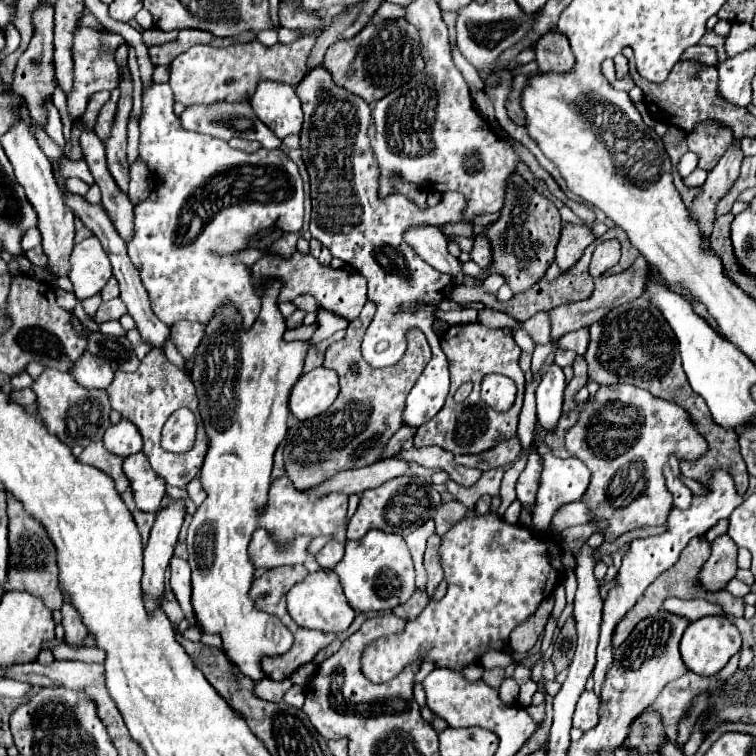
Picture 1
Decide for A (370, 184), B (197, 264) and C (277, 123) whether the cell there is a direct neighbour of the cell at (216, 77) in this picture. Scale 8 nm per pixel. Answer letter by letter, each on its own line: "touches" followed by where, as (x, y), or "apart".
A: touches (302, 78)
B: touches (171, 90)
C: touches (266, 80)

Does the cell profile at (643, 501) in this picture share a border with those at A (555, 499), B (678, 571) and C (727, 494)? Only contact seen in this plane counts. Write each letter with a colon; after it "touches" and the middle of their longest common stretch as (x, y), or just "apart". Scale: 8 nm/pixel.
A: touches (587, 468)
B: apart
C: touches (667, 515)

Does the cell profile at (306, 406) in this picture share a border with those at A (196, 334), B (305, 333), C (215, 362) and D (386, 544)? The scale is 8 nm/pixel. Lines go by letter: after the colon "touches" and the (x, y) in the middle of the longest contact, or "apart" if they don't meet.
A: apart
B: apart
C: touches (289, 395)
D: apart

